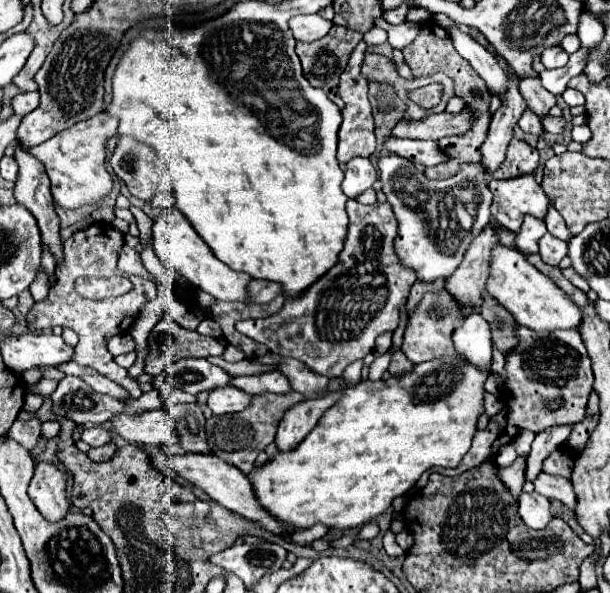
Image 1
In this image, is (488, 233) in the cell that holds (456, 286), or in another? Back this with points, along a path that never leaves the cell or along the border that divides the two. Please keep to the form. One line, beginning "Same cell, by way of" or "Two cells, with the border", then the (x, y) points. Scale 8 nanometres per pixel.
Same cell, by way of (472, 271)

